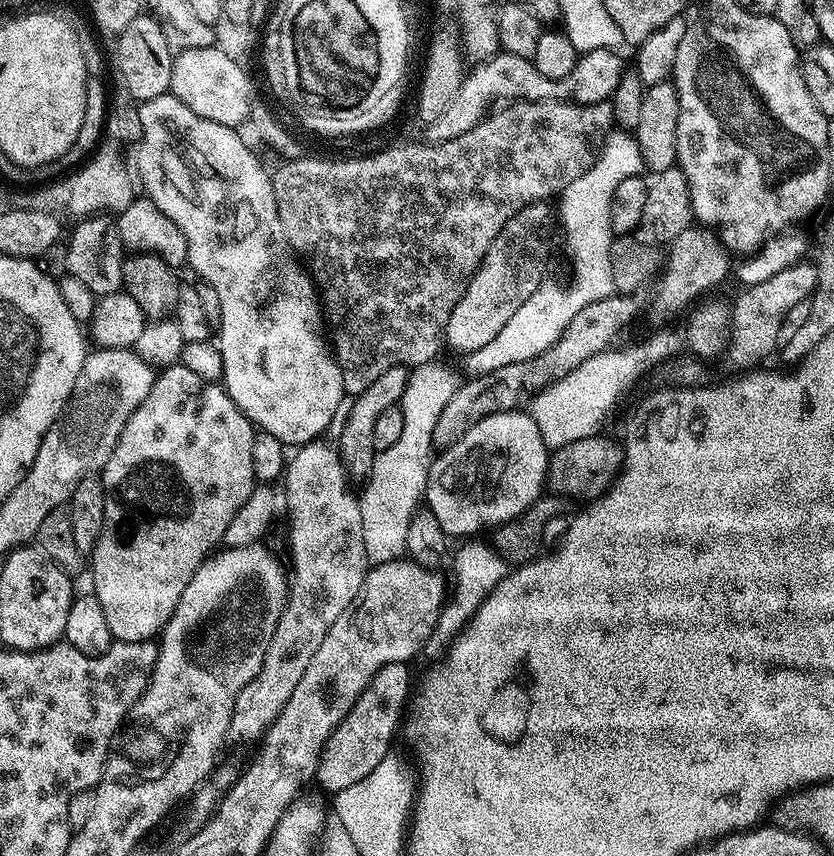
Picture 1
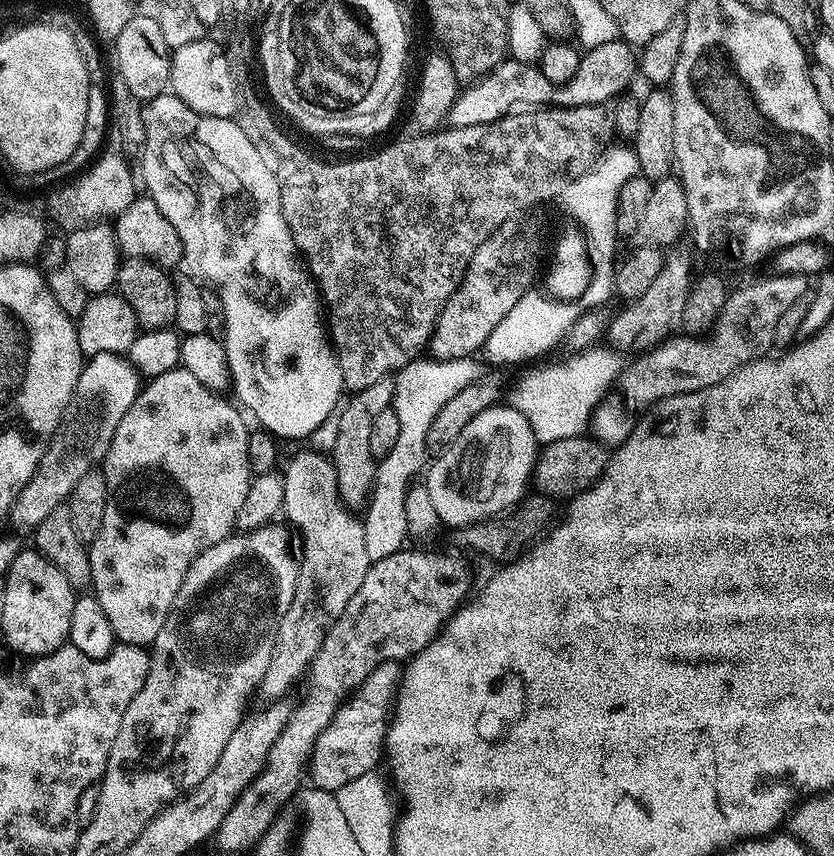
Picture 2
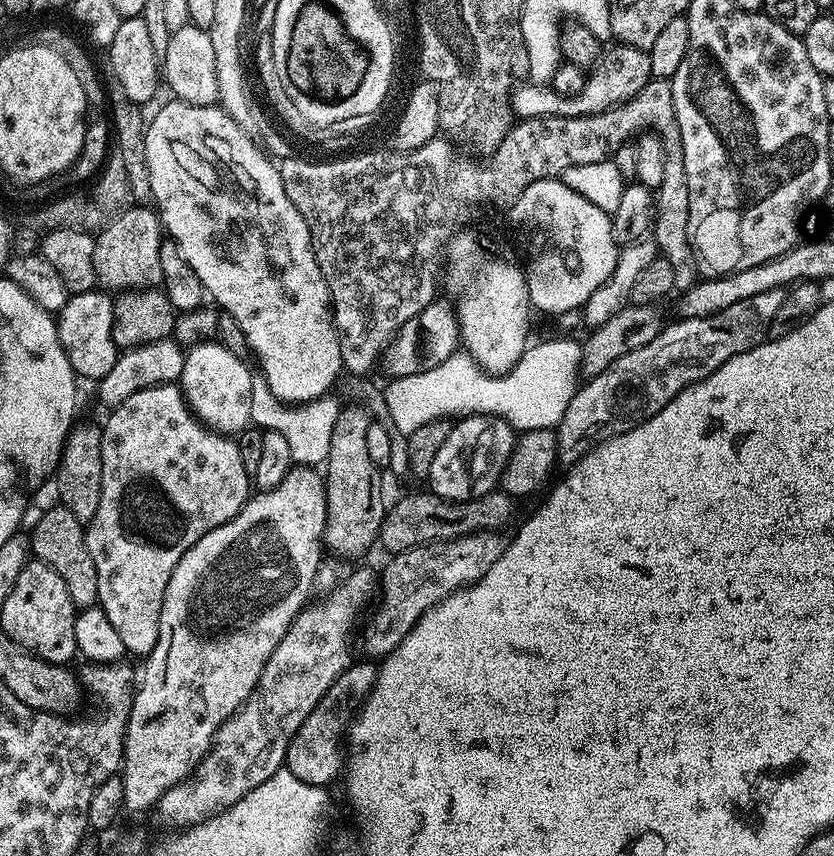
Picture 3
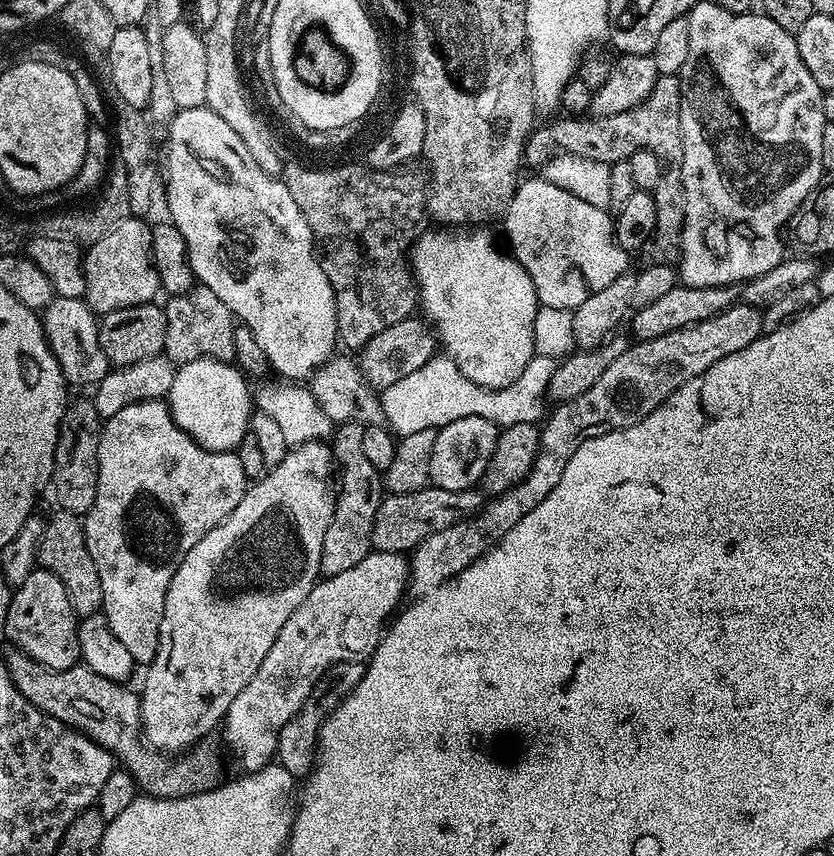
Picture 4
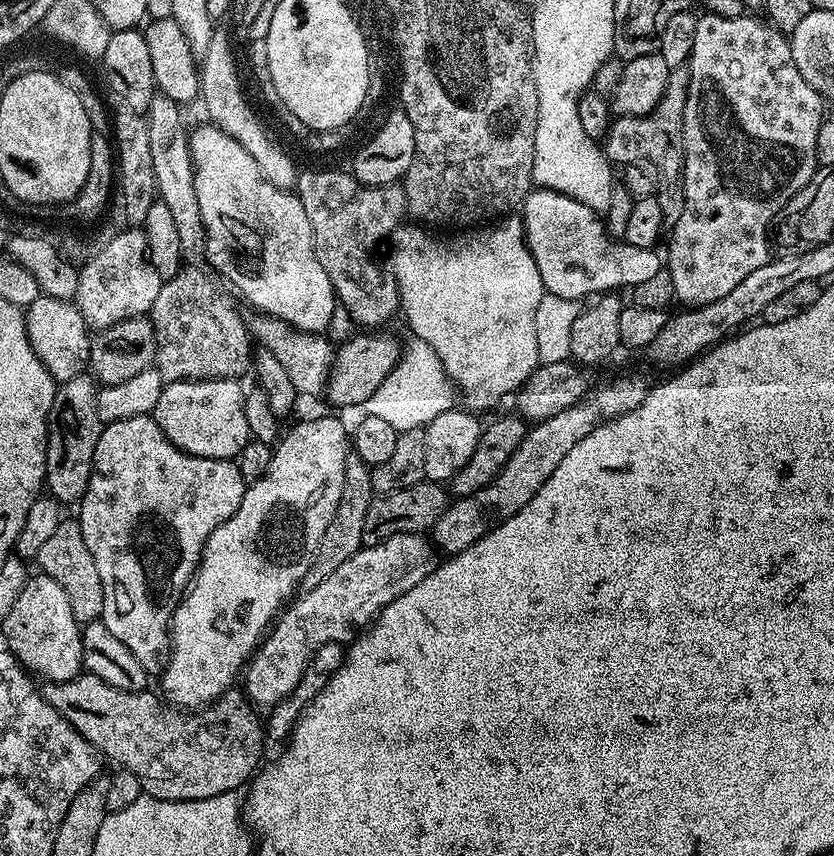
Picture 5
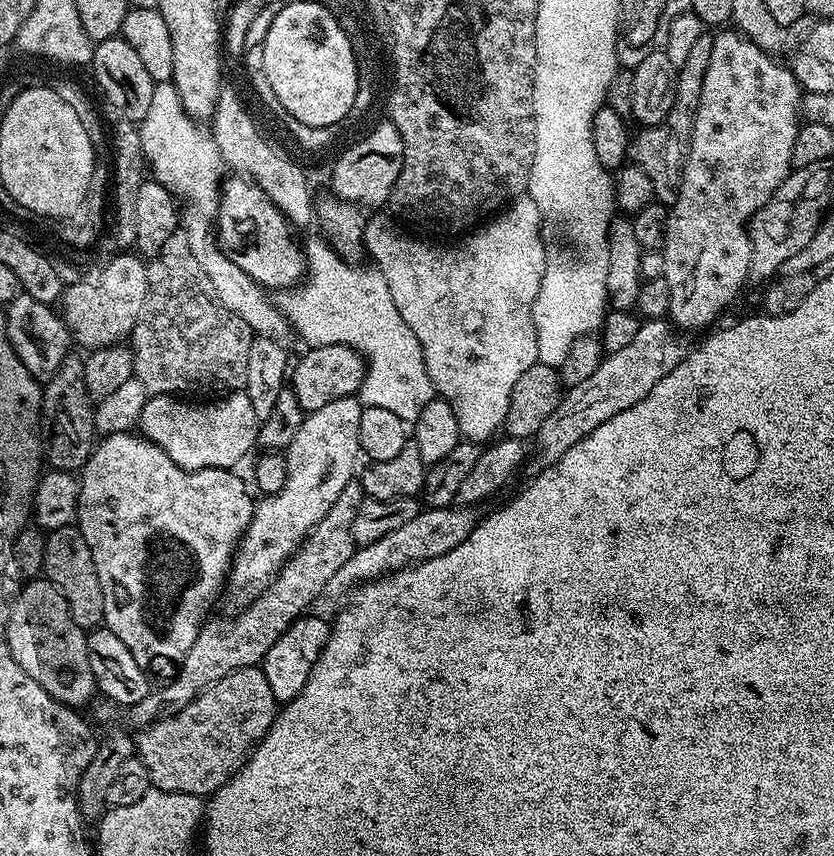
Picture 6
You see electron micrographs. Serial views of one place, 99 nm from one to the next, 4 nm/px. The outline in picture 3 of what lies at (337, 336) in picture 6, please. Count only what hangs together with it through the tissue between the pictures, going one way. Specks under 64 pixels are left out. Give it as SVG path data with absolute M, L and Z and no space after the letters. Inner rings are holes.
M544 340L541 344L533 343L524 349L522 358L508 372L493 374L480 367L474 357L467 351L457 350L442 366L434 366L434 370L422 370L422 374L410 374L389 379L388 385L382 388L382 395L388 407L386 413L391 427L405 434L418 430L418 426L426 426L426 422L447 420L466 416L491 416L505 420L517 433L534 430L555 429L562 422L566 408L570 406L576 389L582 383L581 341L576 340Z

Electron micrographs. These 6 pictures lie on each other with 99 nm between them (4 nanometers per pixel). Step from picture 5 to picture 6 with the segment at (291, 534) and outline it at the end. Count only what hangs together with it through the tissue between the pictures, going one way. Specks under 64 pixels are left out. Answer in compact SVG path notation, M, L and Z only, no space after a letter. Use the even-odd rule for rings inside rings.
M343 396L334 402L326 402L322 410L314 410L305 415L302 426L298 426L298 434L294 434L294 442L286 450L286 486L277 496L264 496L254 504L252 520L236 549L232 561L230 584L236 588L256 588L265 585L285 562L300 549L301 544L311 534L312 527L338 502L338 494L346 490L346 486L357 475L356 459L361 459L360 448L360 413L362 405L356 396Z

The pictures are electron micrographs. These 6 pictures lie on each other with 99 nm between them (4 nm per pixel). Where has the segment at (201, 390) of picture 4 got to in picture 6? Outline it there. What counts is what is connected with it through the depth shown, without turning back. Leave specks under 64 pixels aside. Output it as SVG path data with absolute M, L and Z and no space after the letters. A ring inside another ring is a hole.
M229 392L217 404L187 404L187 399L149 395L138 425L139 435L156 444L178 466L192 472L199 468L235 469L244 448L256 448L258 421L245 392Z

